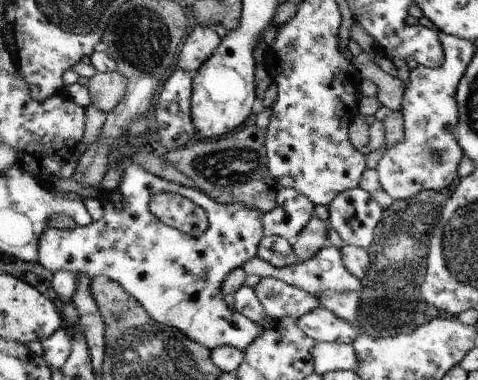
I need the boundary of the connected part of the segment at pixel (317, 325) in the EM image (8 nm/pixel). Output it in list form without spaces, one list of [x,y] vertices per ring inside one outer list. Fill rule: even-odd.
[[[326,307],[309,310],[297,319],[297,326],[315,341],[347,343],[352,342],[359,335],[359,328],[347,320],[339,318]]]

